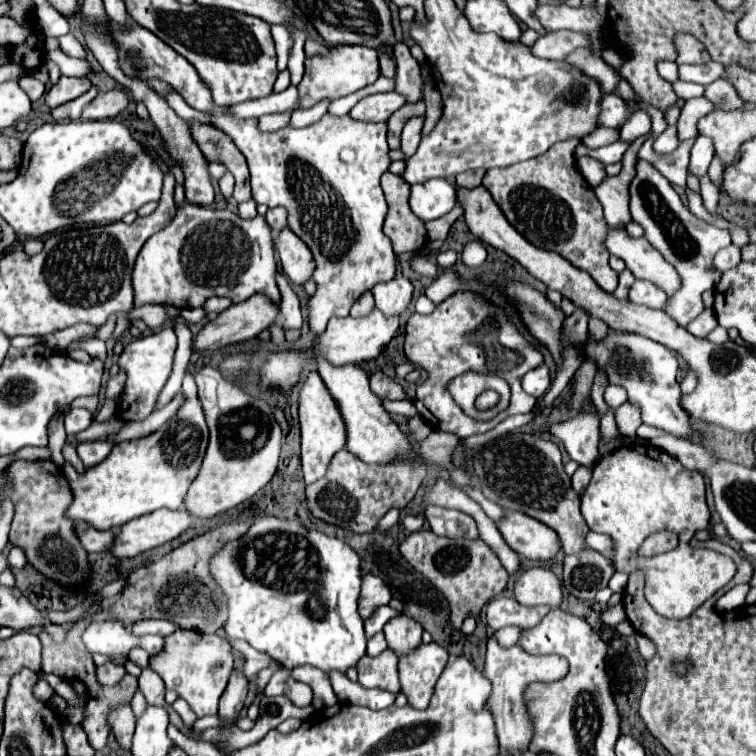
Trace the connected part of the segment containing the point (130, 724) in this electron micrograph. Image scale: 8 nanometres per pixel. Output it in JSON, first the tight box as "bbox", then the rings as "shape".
{"bbox":[109,704,135,750],"shape":[[[119,704],[111,714],[109,714],[109,728],[115,734],[117,742],[121,748],[129,750],[131,748],[131,738],[135,730],[135,714],[129,704]]]}

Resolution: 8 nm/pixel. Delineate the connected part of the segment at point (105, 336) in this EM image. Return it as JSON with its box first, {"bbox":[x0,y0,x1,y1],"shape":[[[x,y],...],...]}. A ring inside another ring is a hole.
{"bbox":[87,314,117,341],"shape":[[[111,314],[105,326],[101,327],[95,334],[87,336],[87,338],[98,338],[107,341],[111,337],[111,334],[113,333],[116,320],[117,320],[117,314]]]}

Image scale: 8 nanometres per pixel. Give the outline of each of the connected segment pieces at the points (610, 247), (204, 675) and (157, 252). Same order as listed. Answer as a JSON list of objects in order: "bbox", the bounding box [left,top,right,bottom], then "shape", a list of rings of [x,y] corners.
[{"bbox":[603,228,681,296],"shape":[[[611,228],[603,244],[609,254],[621,258],[627,264],[635,278],[655,282],[667,292],[667,296],[679,290],[681,280],[675,268],[665,262],[663,256],[645,238],[631,238],[623,228]]]},{"bbox":[151,630,233,718],"shape":[[[177,630],[165,638],[165,646],[157,656],[151,656],[153,670],[163,678],[165,686],[175,690],[179,698],[187,700],[191,710],[201,718],[217,714],[217,704],[227,688],[233,672],[231,644],[217,634],[199,634],[195,630]]]},{"bbox":[133,204,279,310],"shape":[[[183,204],[175,220],[153,234],[137,256],[133,270],[135,308],[145,304],[167,304],[179,310],[201,308],[211,296],[227,296],[233,302],[241,302],[255,292],[265,292],[279,302],[275,276],[273,240],[263,216],[243,220],[229,210]]]}]

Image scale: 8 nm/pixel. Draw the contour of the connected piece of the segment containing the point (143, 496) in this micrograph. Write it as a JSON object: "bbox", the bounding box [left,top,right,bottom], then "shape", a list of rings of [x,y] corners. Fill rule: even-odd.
{"bbox":[63,372,209,530],"shape":[[[185,372],[183,378],[183,392],[187,394],[187,400],[179,408],[177,416],[155,430],[149,438],[113,446],[111,454],[101,464],[87,468],[83,476],[79,476],[69,462],[63,464],[65,478],[73,490],[73,504],[67,510],[71,520],[89,522],[97,530],[111,530],[121,528],[129,520],[145,516],[157,508],[183,506],[189,484],[201,468],[209,438],[205,414],[197,400],[197,386],[189,372]]]}

